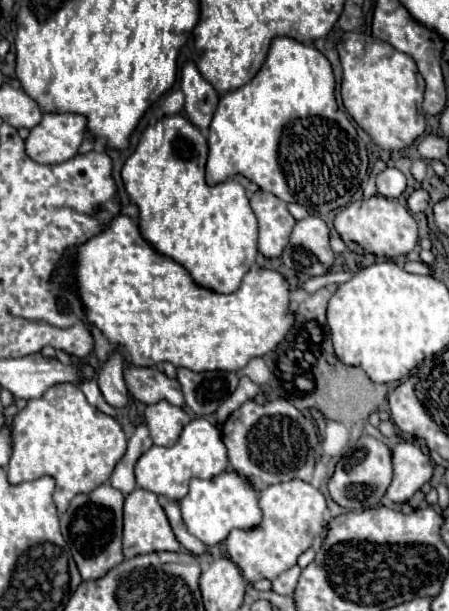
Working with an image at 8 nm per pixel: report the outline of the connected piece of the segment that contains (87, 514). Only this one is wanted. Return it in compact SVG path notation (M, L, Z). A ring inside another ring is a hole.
M108 483L96 487L92 493L76 495L68 511L60 517L60 529L70 545L72 557L78 565L78 571L84 581L104 577L114 565L120 565L124 561L122 555L122 503L124 495L110 487Z

